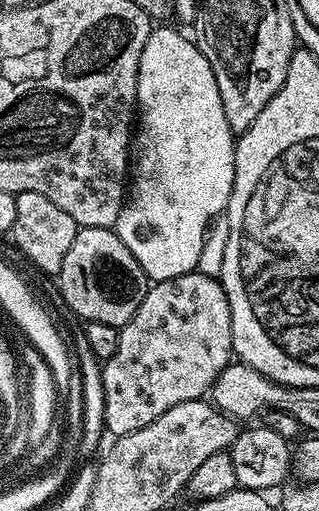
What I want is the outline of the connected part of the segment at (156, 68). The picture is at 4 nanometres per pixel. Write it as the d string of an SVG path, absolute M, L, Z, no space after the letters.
M160 24L153 29L152 35L146 40L146 48L142 48L142 60L138 60L138 121L134 126L134 137L130 147L130 197L125 201L122 212L118 212L118 220L115 224L115 232L130 248L134 260L138 260L140 267L146 272L146 276L152 282L170 280L174 276L191 274L196 270L198 255L202 253L204 236L212 225L212 219L221 217L228 209L228 201L232 195L234 184L234 156L236 144L230 124L226 124L226 112L222 112L222 96L218 96L218 80L214 80L214 68L202 56L202 52L196 47L195 41L176 30L171 30L171 25Z

